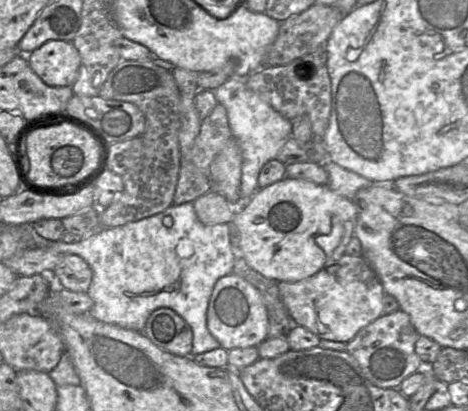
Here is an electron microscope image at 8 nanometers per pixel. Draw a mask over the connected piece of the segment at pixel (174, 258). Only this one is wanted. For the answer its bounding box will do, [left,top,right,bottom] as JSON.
[32,202,236,357]

